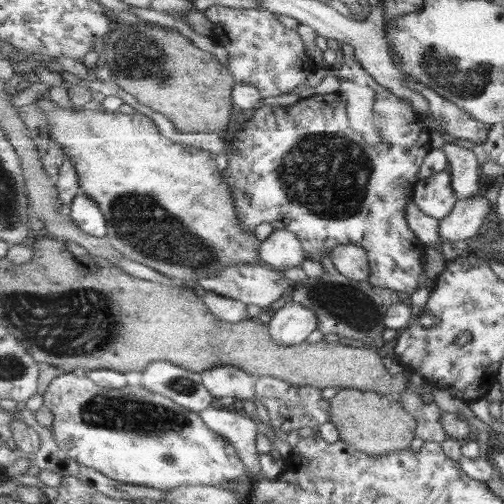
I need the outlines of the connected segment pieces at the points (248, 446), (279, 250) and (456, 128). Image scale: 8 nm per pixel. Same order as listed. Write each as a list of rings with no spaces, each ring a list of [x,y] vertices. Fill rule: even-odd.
[[[209,407],[202,410],[199,415],[213,431],[233,443],[233,447],[237,448],[237,453],[247,465],[248,476],[254,480],[264,480],[259,462],[260,452],[257,448],[260,436],[258,421],[240,410],[235,412],[235,408],[221,410]]]
[[[274,229],[261,244],[261,260],[283,273],[286,269],[305,262],[305,249],[297,235],[287,229]]]
[[[407,76],[408,80],[429,99],[431,114],[434,120],[456,139],[471,141],[474,145],[487,141],[491,126],[473,118],[469,112],[458,104],[443,98],[425,84],[419,83]]]

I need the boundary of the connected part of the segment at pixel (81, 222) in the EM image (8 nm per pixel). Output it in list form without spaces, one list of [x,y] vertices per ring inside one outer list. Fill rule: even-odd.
[[[83,193],[77,195],[68,207],[68,211],[72,219],[85,232],[101,238],[107,237],[108,220],[91,197]]]

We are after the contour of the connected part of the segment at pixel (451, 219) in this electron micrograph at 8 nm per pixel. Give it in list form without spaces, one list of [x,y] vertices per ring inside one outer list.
[[[483,194],[459,199],[449,216],[439,221],[439,236],[450,242],[473,238],[494,210],[491,200]]]

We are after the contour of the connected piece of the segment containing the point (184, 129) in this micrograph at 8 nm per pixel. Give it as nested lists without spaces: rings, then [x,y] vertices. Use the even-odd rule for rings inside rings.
[[[121,23],[118,25],[114,25],[112,32],[109,36],[104,39],[104,47],[103,52],[106,55],[106,67],[111,69],[113,73],[113,78],[123,90],[129,92],[137,98],[137,100],[144,104],[145,106],[149,106],[153,110],[160,112],[167,116],[167,118],[173,120],[175,126],[177,126],[177,130],[181,133],[221,133],[227,131],[227,126],[229,126],[229,122],[231,122],[231,110],[233,110],[233,90],[236,86],[236,80],[228,70],[226,66],[223,66],[217,58],[213,57],[213,54],[209,54],[205,50],[201,50],[201,48],[197,48],[187,36],[183,36],[183,34],[179,34],[178,31],[167,31],[165,28],[157,25],[149,25],[147,23],[135,23],[131,24]]]

